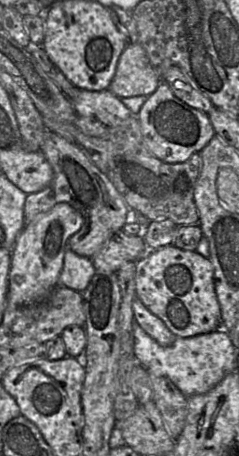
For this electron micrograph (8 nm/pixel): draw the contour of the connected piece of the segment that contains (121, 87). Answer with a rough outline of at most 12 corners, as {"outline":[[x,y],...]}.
{"outline":[[138,42],[121,53],[108,89],[149,96],[160,82]]}

